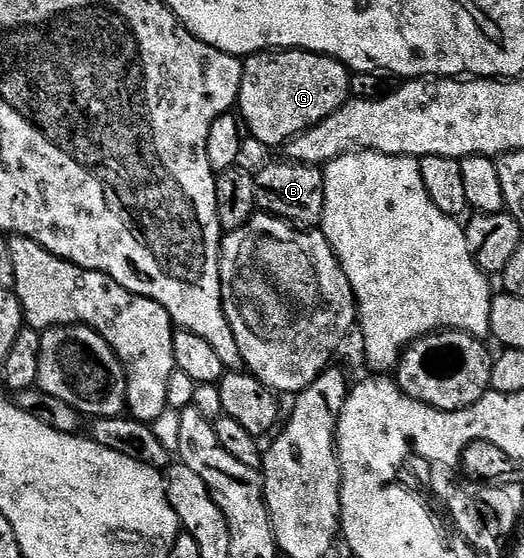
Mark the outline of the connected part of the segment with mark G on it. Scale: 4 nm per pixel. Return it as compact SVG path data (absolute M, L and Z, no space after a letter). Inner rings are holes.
M274 49L244 60L236 106L248 134L250 131L259 142L280 148L296 135L331 117L350 95L351 72L344 63L313 51Z

